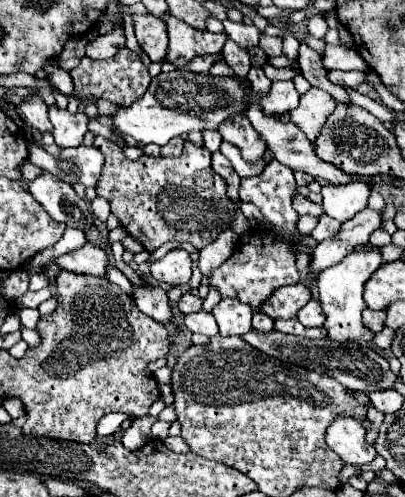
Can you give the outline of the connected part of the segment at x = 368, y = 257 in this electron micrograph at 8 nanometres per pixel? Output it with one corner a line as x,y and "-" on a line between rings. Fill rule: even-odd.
371,247
365,251
353,251
349,253
339,265
331,265
327,271
321,271
317,277
317,289
319,289
319,301
327,315
325,329
329,331
329,339
333,341
371,341
373,333
363,327
361,323
361,311
367,307
363,301
363,285
371,277
371,273
383,263
379,247

